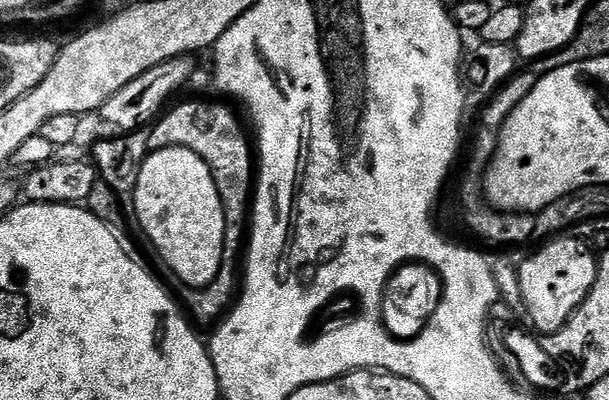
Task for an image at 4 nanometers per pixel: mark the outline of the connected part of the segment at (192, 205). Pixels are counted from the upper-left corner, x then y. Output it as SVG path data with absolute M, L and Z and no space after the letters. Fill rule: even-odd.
M185 148L149 152L140 164L135 212L141 230L148 235L147 243L183 284L204 288L214 282L224 257L226 218L210 166L201 156Z

